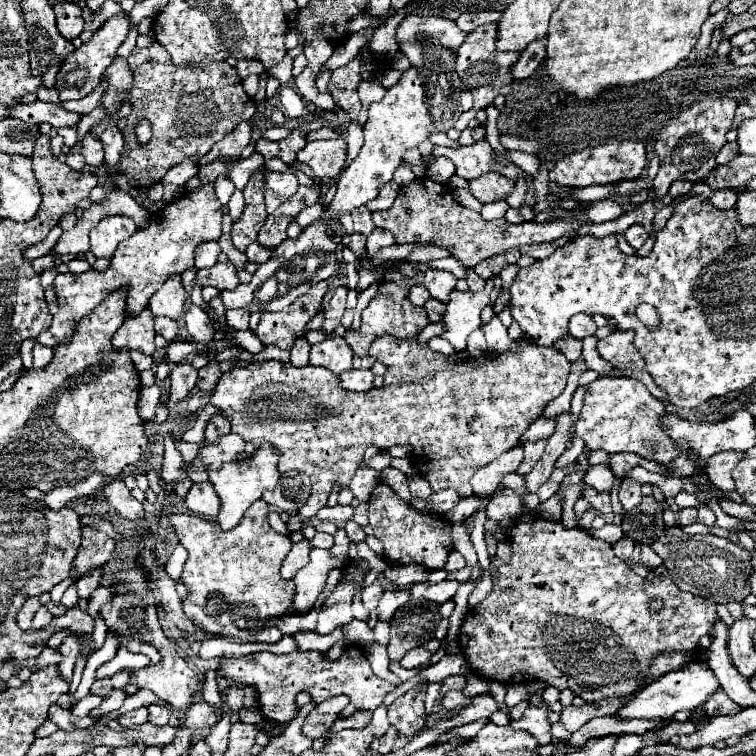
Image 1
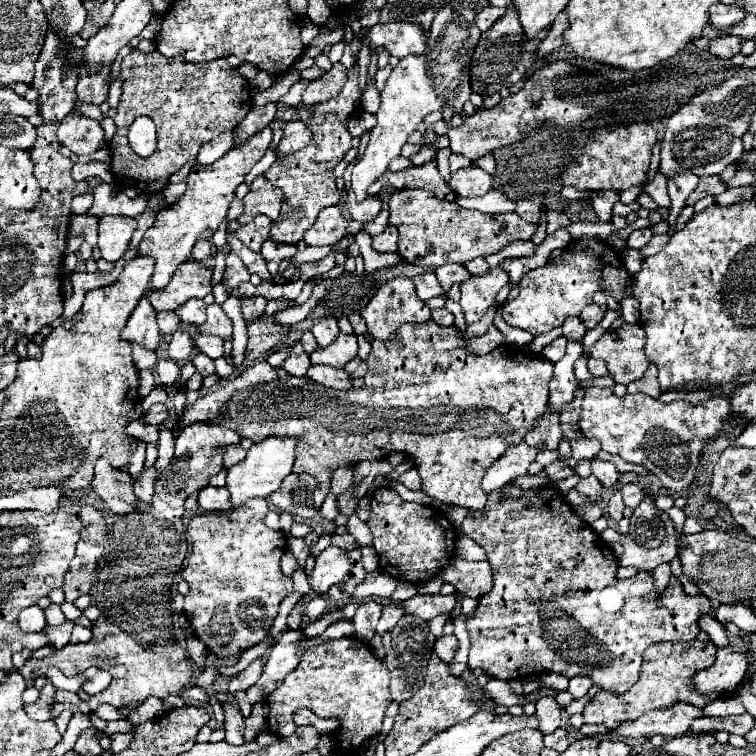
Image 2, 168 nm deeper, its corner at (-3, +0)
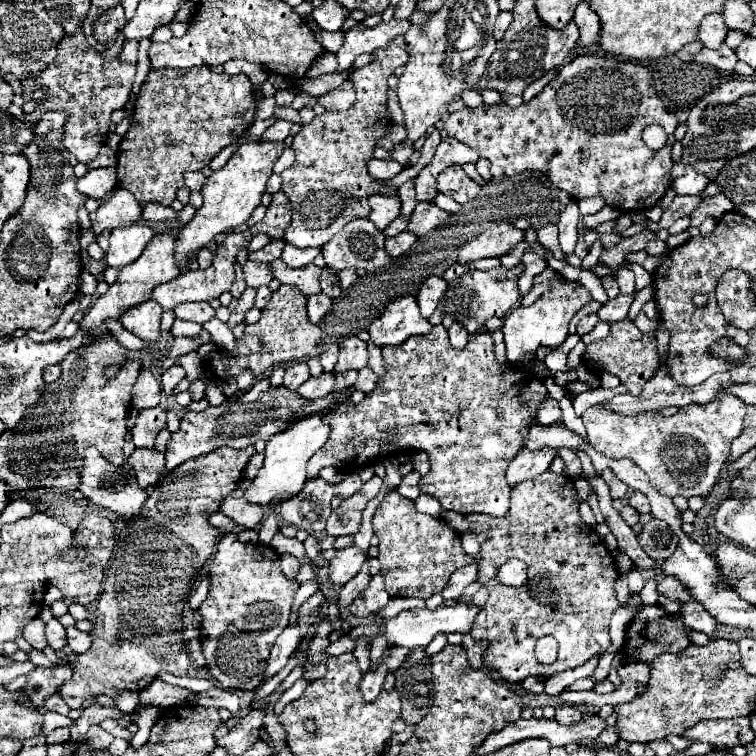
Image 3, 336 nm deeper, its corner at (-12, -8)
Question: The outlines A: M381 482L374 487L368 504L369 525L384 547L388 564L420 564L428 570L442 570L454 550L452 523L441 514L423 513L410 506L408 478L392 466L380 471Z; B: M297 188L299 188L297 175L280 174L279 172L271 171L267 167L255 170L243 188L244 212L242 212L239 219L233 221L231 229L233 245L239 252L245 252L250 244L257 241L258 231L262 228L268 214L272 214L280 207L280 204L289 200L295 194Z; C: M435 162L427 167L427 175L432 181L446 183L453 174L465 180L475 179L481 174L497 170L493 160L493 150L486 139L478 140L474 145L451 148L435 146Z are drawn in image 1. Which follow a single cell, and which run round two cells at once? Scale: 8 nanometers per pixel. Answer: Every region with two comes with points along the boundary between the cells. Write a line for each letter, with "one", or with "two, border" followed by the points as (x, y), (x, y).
A: two, border (381, 481), (384, 481), (408, 503)
B: two, border (263, 168), (263, 202), (268, 213)
C: two, border (434, 157), (445, 155), (452, 162), (455, 173)

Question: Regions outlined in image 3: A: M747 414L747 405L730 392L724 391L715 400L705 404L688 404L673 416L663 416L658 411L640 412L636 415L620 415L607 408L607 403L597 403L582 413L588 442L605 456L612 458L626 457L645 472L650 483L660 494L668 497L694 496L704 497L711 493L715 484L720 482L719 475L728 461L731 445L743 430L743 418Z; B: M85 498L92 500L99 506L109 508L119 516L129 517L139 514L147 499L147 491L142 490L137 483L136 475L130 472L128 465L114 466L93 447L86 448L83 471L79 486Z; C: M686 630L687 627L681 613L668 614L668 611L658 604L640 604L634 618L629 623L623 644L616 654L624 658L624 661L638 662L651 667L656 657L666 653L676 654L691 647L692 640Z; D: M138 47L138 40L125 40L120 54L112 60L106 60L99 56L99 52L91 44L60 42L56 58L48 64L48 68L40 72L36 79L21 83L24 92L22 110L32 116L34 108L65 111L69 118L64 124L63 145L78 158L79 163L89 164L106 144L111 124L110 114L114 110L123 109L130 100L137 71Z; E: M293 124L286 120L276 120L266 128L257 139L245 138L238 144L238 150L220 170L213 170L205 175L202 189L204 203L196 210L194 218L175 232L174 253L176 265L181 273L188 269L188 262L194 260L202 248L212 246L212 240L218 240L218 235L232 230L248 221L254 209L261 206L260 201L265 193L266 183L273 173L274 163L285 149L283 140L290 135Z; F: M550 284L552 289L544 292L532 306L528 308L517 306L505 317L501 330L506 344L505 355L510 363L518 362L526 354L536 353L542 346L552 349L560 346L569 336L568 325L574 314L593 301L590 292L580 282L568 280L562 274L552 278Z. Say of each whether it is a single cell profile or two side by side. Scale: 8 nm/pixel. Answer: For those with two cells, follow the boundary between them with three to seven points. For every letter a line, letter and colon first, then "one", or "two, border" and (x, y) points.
A: one
B: one
C: one
D: one
E: two, border (255, 139), (269, 141), (282, 143)
F: one

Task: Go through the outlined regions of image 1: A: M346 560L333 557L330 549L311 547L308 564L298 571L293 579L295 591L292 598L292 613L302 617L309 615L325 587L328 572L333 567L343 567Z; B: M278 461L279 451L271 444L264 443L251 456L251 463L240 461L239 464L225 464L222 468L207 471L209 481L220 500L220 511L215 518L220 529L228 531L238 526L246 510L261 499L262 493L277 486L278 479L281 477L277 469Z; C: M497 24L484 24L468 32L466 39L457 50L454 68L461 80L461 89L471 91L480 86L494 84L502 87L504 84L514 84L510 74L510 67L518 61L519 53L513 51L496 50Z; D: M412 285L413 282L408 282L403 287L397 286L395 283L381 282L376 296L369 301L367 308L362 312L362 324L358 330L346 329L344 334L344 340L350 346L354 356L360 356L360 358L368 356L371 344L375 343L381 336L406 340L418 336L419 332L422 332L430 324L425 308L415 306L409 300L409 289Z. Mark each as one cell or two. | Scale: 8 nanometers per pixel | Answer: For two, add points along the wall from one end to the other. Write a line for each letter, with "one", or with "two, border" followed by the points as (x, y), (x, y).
A: one
B: one
C: one
D: one

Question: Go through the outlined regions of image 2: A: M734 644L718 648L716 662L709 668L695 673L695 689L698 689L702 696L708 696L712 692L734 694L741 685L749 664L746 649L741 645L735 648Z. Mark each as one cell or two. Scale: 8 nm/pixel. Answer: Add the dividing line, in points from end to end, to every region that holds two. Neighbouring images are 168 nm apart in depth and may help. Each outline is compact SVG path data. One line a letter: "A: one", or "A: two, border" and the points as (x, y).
A: one

